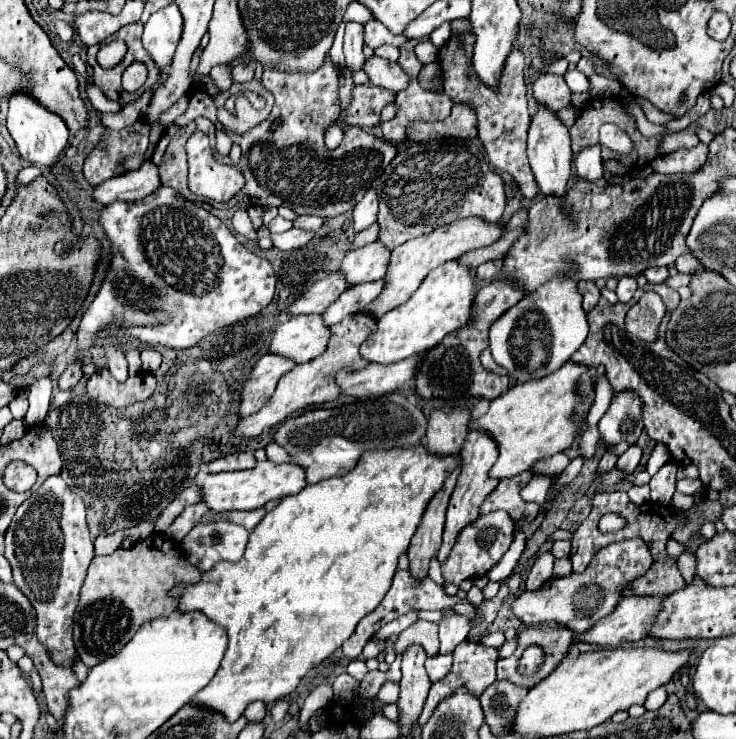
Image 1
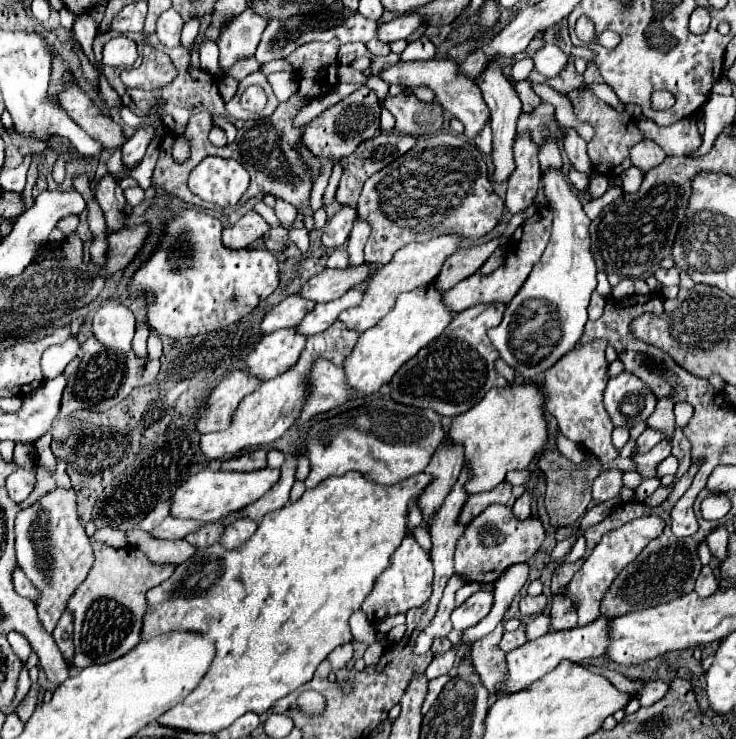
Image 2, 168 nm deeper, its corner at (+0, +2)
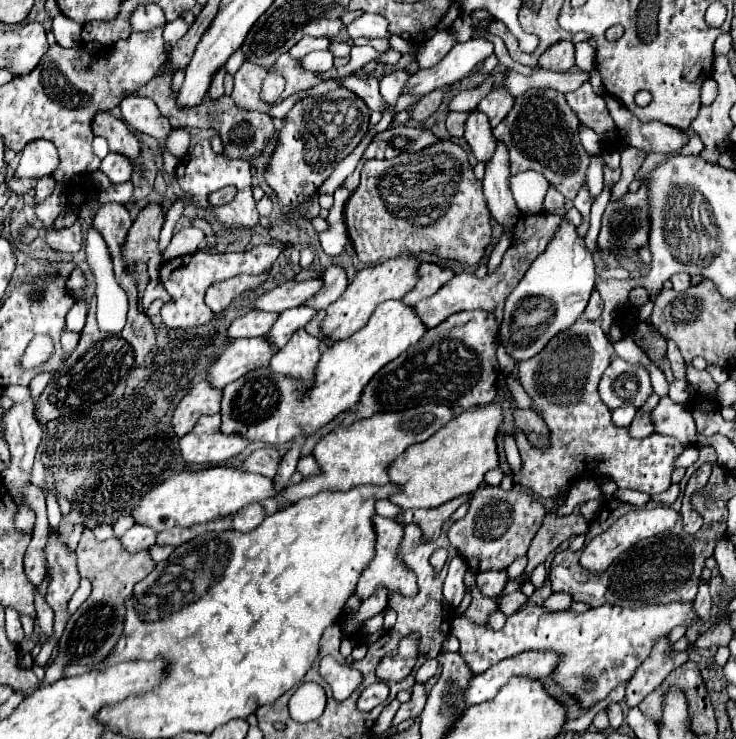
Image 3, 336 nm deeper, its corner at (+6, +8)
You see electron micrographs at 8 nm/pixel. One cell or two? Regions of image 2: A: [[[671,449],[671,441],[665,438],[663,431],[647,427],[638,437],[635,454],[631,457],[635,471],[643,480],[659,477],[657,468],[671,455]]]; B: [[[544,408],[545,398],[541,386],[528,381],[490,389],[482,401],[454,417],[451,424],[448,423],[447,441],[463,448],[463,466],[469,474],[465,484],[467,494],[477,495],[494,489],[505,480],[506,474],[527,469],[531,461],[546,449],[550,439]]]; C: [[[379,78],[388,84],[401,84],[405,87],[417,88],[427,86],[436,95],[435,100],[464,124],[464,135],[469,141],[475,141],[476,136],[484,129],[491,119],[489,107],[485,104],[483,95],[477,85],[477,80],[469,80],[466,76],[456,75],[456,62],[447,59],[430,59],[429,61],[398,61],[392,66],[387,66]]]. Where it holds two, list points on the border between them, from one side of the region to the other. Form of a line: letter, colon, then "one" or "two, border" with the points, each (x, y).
A: two, border (665, 438), (645, 452), (635, 454)
B: one
C: one

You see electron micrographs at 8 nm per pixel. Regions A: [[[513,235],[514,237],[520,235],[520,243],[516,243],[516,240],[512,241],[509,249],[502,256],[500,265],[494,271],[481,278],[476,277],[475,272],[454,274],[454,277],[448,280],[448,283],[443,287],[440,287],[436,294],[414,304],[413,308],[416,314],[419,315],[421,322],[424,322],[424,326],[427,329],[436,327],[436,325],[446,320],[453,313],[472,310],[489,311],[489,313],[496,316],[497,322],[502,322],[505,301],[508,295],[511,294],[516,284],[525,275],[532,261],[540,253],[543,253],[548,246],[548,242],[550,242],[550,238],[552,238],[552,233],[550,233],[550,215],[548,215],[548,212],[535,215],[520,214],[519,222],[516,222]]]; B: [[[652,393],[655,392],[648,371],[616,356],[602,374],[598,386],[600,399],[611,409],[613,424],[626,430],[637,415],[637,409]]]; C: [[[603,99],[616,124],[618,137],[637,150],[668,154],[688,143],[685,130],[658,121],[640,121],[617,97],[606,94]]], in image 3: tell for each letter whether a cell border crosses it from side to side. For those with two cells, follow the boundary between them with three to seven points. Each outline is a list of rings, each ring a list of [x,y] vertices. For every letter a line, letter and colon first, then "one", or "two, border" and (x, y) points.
A: one
B: two, border (637, 408), (628, 402), (611, 411)
C: one

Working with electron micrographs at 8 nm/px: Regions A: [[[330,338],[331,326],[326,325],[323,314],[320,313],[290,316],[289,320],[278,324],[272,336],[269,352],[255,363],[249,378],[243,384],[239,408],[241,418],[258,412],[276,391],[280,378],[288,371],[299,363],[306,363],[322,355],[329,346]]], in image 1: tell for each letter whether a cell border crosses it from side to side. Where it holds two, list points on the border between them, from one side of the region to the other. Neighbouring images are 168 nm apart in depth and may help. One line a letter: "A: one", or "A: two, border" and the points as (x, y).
A: two, border (268, 352), (289, 356), (297, 363)

